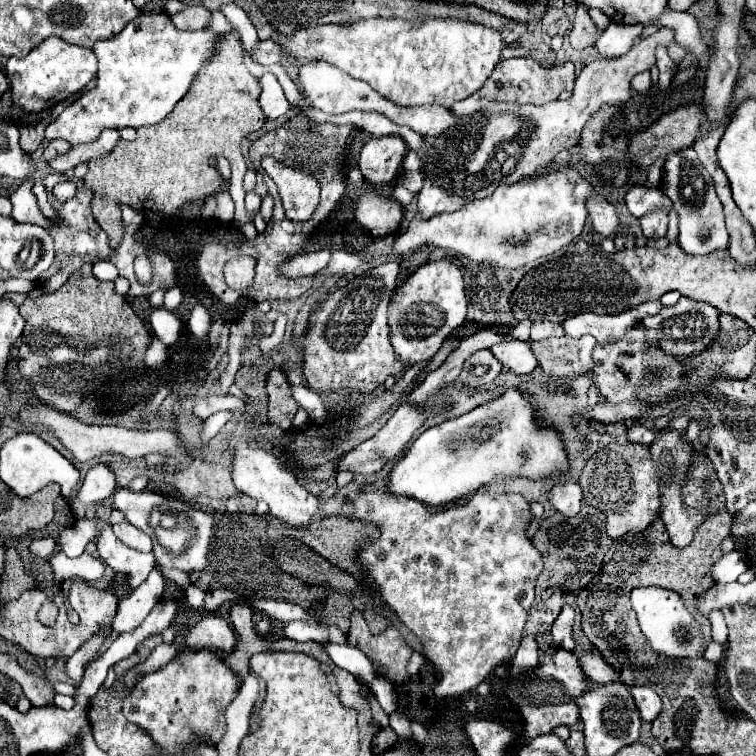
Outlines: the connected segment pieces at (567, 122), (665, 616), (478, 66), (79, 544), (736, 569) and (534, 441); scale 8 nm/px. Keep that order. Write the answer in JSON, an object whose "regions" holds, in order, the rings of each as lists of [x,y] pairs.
{"regions":[[[[662,28],[656,34],[642,38],[626,56],[590,62],[576,78],[574,92],[568,100],[554,100],[544,106],[494,102],[474,116],[462,116],[456,126],[440,134],[422,156],[420,170],[424,174],[424,188],[418,194],[418,210],[422,218],[454,212],[470,200],[486,198],[500,184],[514,184],[522,176],[530,176],[538,166],[552,162],[560,150],[576,146],[588,118],[602,104],[630,100],[632,76],[650,70],[656,62],[656,46],[668,46],[670,42],[674,42],[674,32]]],[[[646,586],[632,590],[632,608],[636,610],[638,624],[642,626],[642,634],[646,636],[648,644],[654,648],[654,652],[670,658],[698,658],[704,654],[710,640],[714,640],[714,632],[718,632],[718,644],[726,644],[724,638],[724,616],[720,610],[712,610],[708,616],[710,630],[704,632],[704,626],[692,618],[692,612],[684,606],[682,598],[668,588],[660,586]]],[[[370,18],[350,26],[312,24],[292,36],[274,32],[272,40],[298,60],[324,60],[352,78],[368,82],[384,98],[398,106],[442,104],[452,106],[482,88],[494,66],[500,62],[500,50],[506,48],[500,32],[462,20],[400,20]]],[[[80,518],[74,526],[60,532],[60,548],[66,556],[76,558],[96,538],[96,534],[100,534],[98,518]]],[[[732,550],[728,554],[724,554],[714,566],[712,566],[712,578],[714,582],[728,584],[736,582],[736,578],[739,577],[744,571],[748,569],[748,563],[743,558],[740,552]]],[[[510,386],[500,398],[424,430],[388,474],[390,496],[410,496],[428,506],[444,506],[478,492],[498,478],[560,478],[570,470],[562,434],[542,426],[530,396]]]]}

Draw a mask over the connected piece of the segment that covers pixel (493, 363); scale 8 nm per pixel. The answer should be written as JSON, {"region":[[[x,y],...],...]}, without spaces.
{"region":[[[478,350],[464,362],[456,382],[460,386],[478,388],[482,384],[492,382],[500,374],[500,370],[502,370],[502,364],[492,356],[490,350]]]}

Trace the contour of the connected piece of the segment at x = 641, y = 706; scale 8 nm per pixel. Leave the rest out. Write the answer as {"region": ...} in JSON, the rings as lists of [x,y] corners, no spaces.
{"region":[[[634,686],[634,688],[630,688],[630,692],[632,692],[634,704],[636,704],[642,720],[652,722],[662,710],[662,700],[658,698],[658,694],[648,686]]]}

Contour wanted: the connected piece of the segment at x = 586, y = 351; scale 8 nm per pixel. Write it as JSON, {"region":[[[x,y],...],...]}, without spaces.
{"region":[[[562,336],[562,338],[546,338],[540,342],[528,338],[526,342],[534,350],[538,366],[548,376],[574,378],[578,374],[588,372],[592,366],[592,348],[596,344],[592,336],[582,336],[578,340]]]}

